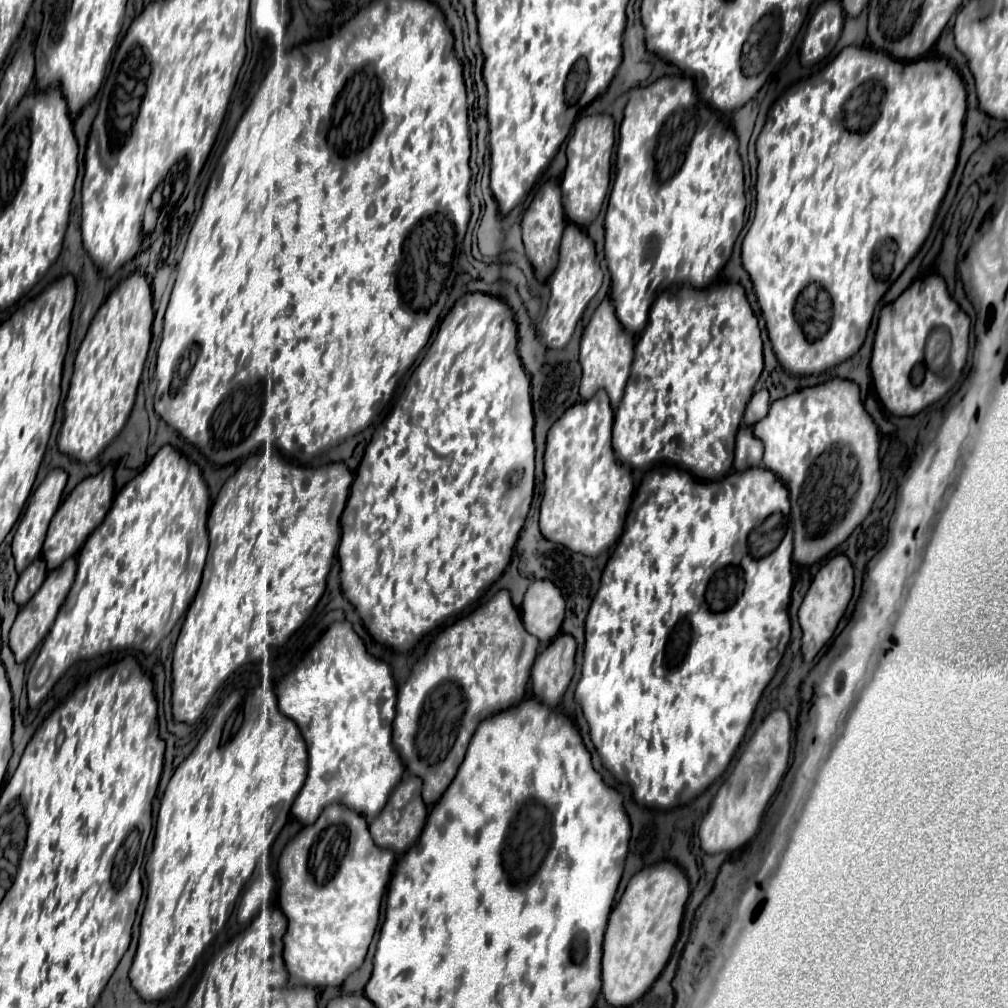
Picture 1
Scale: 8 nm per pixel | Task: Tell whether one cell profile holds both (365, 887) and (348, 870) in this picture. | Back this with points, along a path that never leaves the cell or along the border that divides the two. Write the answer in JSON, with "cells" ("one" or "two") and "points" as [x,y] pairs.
{"cells":"one","points":[[361,887]]}

